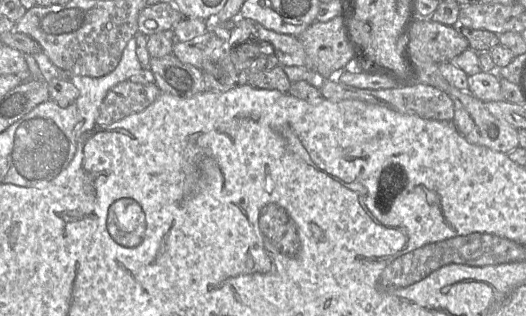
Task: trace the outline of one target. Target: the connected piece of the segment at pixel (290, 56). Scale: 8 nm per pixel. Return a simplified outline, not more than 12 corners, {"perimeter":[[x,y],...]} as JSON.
{"perimeter":[[254,21],[258,39],[270,43],[280,66],[305,66],[297,36]]}

